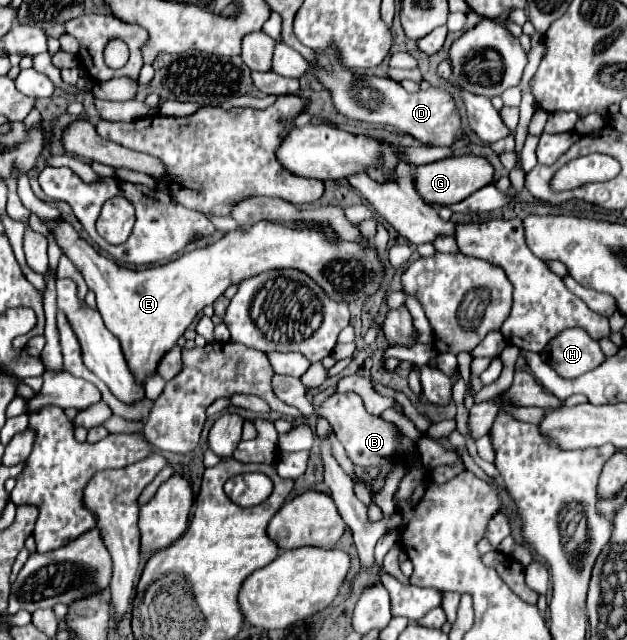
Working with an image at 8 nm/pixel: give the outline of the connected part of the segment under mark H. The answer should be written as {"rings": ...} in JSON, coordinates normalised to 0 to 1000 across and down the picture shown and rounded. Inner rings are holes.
{"rings":[[[903,514],[903,520],[893,520],[861,555],[900,592],[919,592],[919,589],[944,580],[967,561],[957,539],[951,533],[941,533],[941,527],[935,527],[935,520],[928,520],[928,514]]]}

